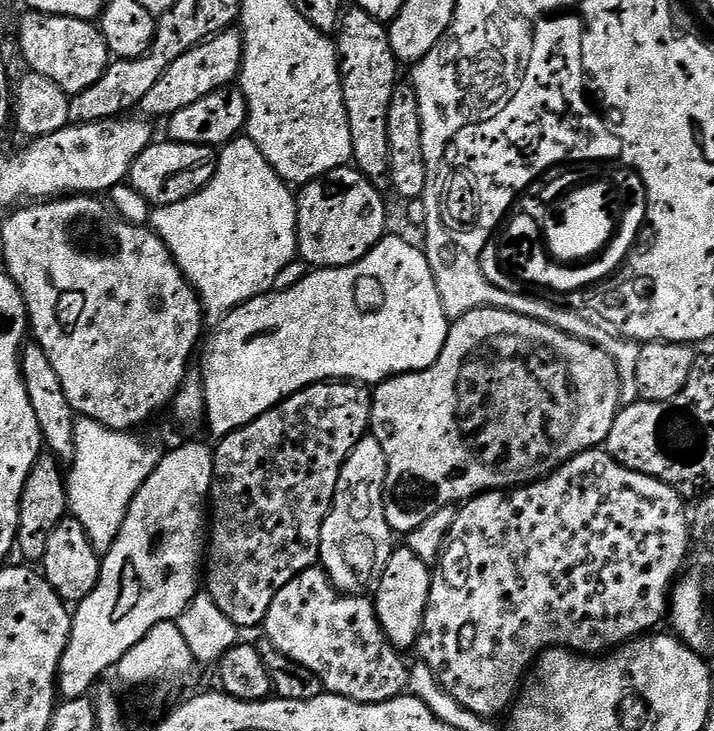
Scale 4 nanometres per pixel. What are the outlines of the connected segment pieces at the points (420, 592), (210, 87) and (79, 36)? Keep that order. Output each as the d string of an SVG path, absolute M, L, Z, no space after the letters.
M397 547L390 562L386 562L386 570L374 589L374 603L380 625L388 641L398 650L415 649L419 645L420 631L430 598L432 573L433 569L426 562L422 562L422 558L418 558L418 554L414 554L410 548Z
M229 30L211 36L198 46L191 48L178 62L174 62L164 71L162 78L154 82L154 90L142 98L138 109L144 118L161 116L167 118L178 114L178 110L186 110L186 106L194 106L198 98L206 98L206 94L214 94L214 90L227 88L240 75L240 64L244 61L244 37L239 31Z
M25 11L25 16L18 20L18 32L20 28L20 52L24 55L27 71L42 74L42 78L50 78L50 82L58 82L62 90L69 97L77 96L82 90L87 90L102 78L110 63L110 53L104 35L93 21L79 20L78 18L66 18L65 16L51 16L45 12Z

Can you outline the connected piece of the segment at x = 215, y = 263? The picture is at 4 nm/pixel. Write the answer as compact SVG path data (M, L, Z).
M244 134L237 136L235 140L230 141L229 144L223 145L219 149L216 173L214 178L210 178L210 182L203 190L194 193L190 198L186 198L182 202L174 202L165 208L156 208L152 213L150 227L157 236L162 238L162 242L176 260L176 265L182 270L184 277L192 283L192 289L195 290L196 295L200 297L201 304L204 305L205 317L209 321L213 320L213 322L223 320L238 306L263 296L265 292L273 291L277 287L276 279L287 270L288 263L292 259L295 261L298 256L296 251L296 196L293 189L285 184L284 180L272 169L270 162L266 162L262 150L258 150L258 146L254 146L254 142Z

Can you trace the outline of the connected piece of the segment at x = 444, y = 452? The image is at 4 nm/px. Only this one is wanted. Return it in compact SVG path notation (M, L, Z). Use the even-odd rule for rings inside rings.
M475 308L462 318L451 321L448 337L442 346L442 354L426 370L421 372L402 372L391 376L388 380L375 385L372 392L372 423L370 434L386 450L386 482L384 483L384 509L386 522L393 533L407 534L418 530L424 522L434 517L443 507L459 505L473 496L481 496L484 492L499 492L509 488L522 488L525 484L535 484L552 475L566 461L572 460L580 452L588 452L591 448L600 448L605 443L614 426L614 420L620 413L620 371L598 346L590 342L582 342L546 322L538 322L534 318L526 318L522 314L514 314L501 308Z

